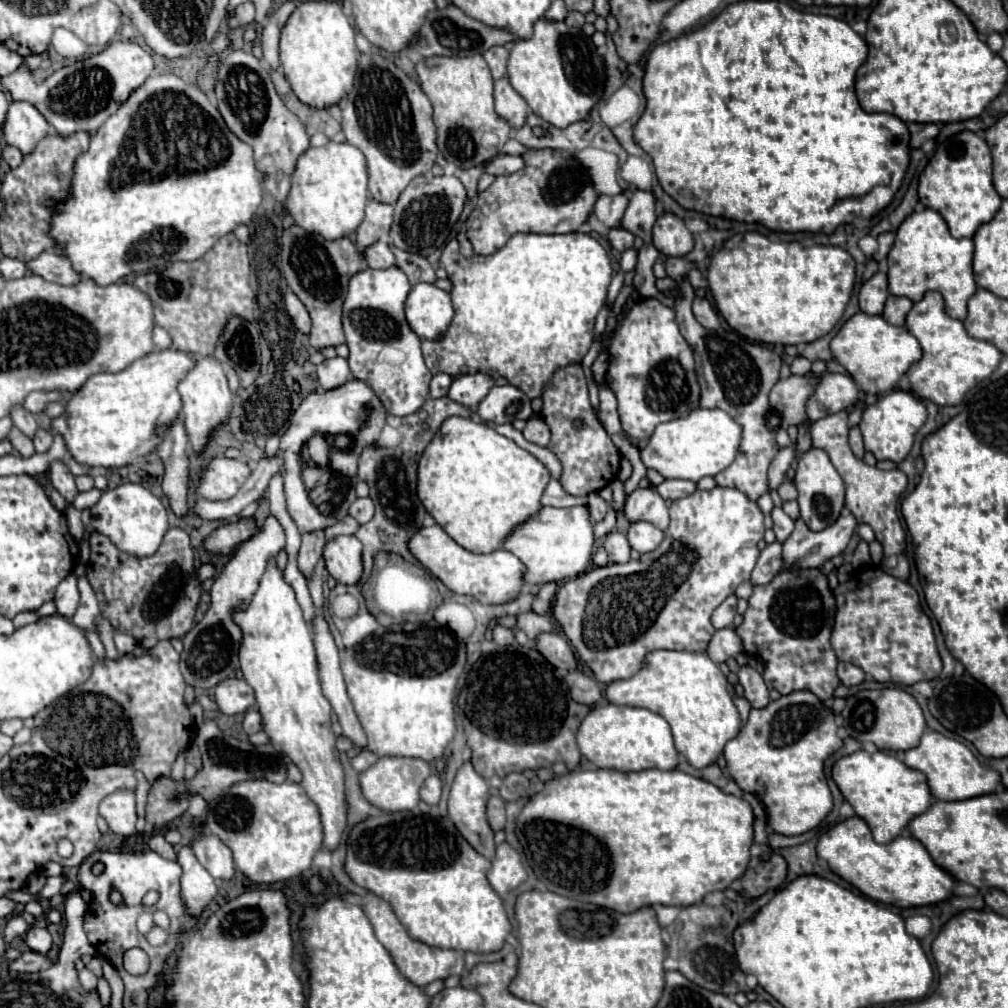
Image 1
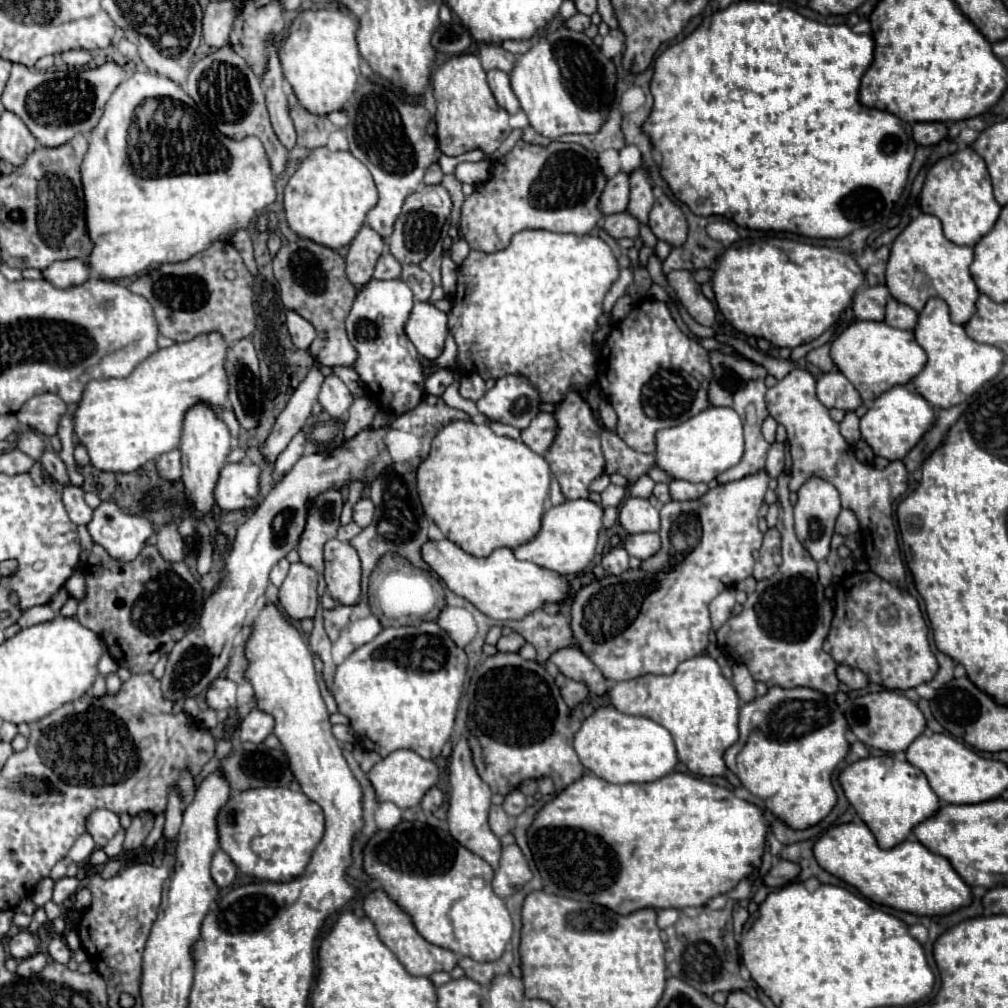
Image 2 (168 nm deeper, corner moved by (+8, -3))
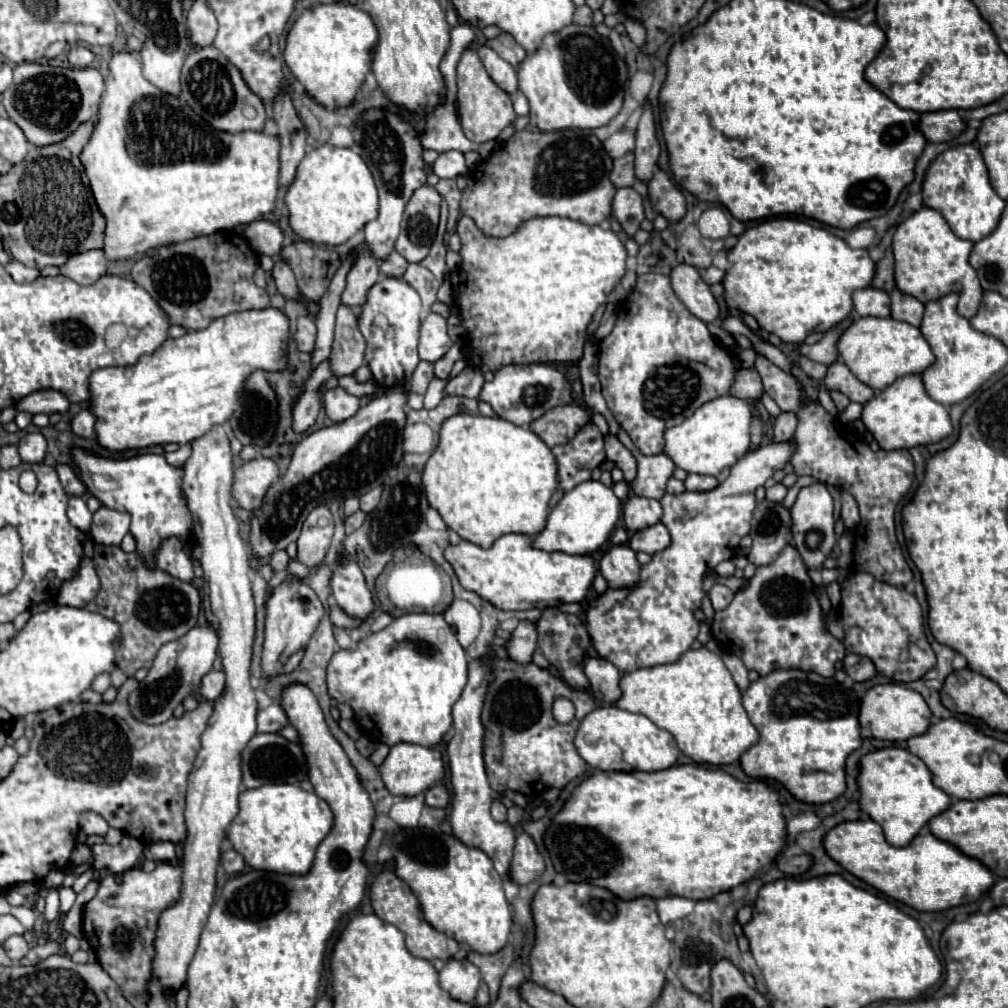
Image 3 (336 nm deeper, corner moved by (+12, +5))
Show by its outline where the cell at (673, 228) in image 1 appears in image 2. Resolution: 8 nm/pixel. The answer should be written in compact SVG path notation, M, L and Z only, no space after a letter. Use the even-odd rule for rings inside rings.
M664 194L654 202L654 208L650 210L650 230L658 240L668 242L670 246L682 246L682 242L686 242L686 218L682 210Z

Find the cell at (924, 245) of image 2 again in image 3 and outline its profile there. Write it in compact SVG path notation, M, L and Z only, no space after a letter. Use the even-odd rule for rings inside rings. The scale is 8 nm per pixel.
M926 206L920 208L918 212L902 220L894 232L892 250L896 260L896 288L918 298L922 304L962 290L962 296L958 300L958 314L962 314L964 318L972 318L982 302L982 286L968 262L972 248L974 242L958 238L938 210Z

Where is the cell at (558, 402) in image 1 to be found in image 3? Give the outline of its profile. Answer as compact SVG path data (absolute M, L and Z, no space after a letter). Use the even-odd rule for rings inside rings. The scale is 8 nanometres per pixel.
M586 424L570 444L556 446L552 452L558 462L558 478L564 492L590 480L592 470L606 460L604 438L594 424Z

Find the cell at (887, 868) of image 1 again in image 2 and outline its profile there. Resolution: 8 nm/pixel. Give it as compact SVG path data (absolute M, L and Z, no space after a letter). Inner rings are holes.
M848 822L830 828L814 844L814 856L826 872L854 886L868 900L902 912L918 916L950 914L960 906L968 906L972 900L970 888L944 856L932 854L914 838L908 838L890 850L882 850L864 822Z

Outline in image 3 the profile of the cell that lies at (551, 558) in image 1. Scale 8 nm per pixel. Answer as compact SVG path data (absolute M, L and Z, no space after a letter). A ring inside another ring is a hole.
M598 480L582 482L574 490L566 492L558 506L550 512L546 528L538 534L534 546L542 546L542 550L562 550L566 554L592 554L612 536L620 512L622 502L614 494L612 486L604 486Z

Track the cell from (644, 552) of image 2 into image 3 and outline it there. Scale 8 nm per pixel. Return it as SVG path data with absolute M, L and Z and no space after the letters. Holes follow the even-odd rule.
M658 522L646 530L640 530L636 534L632 534L632 538L628 540L628 546L634 552L648 552L648 554L656 554L664 548L670 546L670 532L668 528Z

